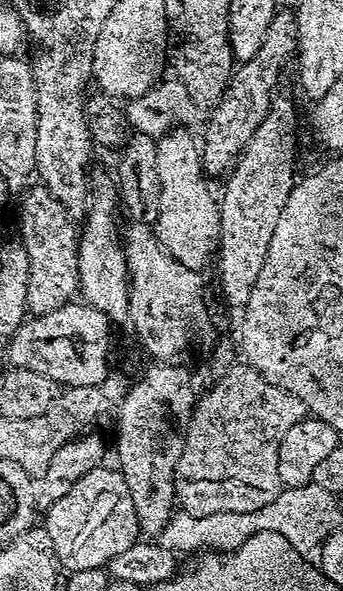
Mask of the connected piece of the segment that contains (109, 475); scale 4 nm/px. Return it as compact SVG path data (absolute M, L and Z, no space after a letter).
M98 468L84 475L63 499L57 500L45 512L50 549L58 565L71 574L104 569L108 562L136 545L141 534L133 496L129 496L122 474L115 468L105 469Z

